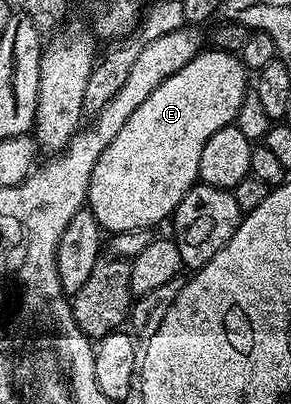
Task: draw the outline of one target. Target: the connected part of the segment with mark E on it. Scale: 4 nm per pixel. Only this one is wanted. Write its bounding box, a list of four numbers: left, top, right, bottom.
[86,50,249,233]

